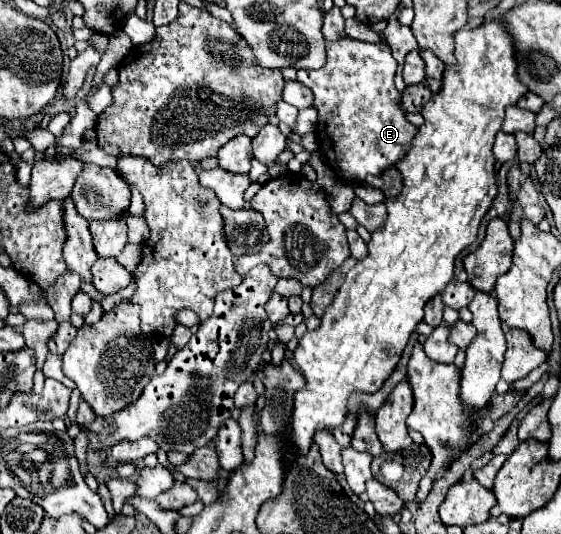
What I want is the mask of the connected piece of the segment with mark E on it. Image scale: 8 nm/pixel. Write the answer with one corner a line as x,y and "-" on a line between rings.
353,38
325,42
327,62
319,70
299,70
297,82
313,92
317,110
317,138
327,164
343,182
363,182
365,174
379,176
411,148
417,126
405,120
399,104
401,92
395,90
393,78
397,62
385,42
367,44

